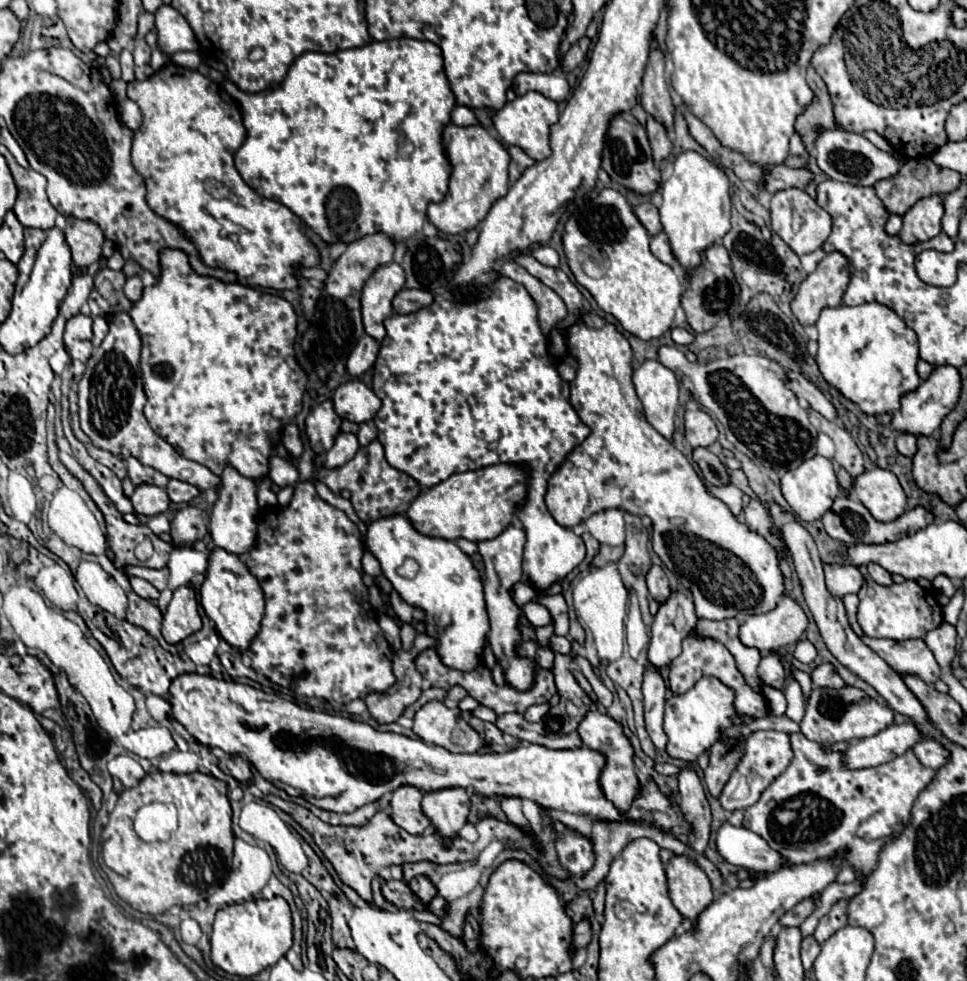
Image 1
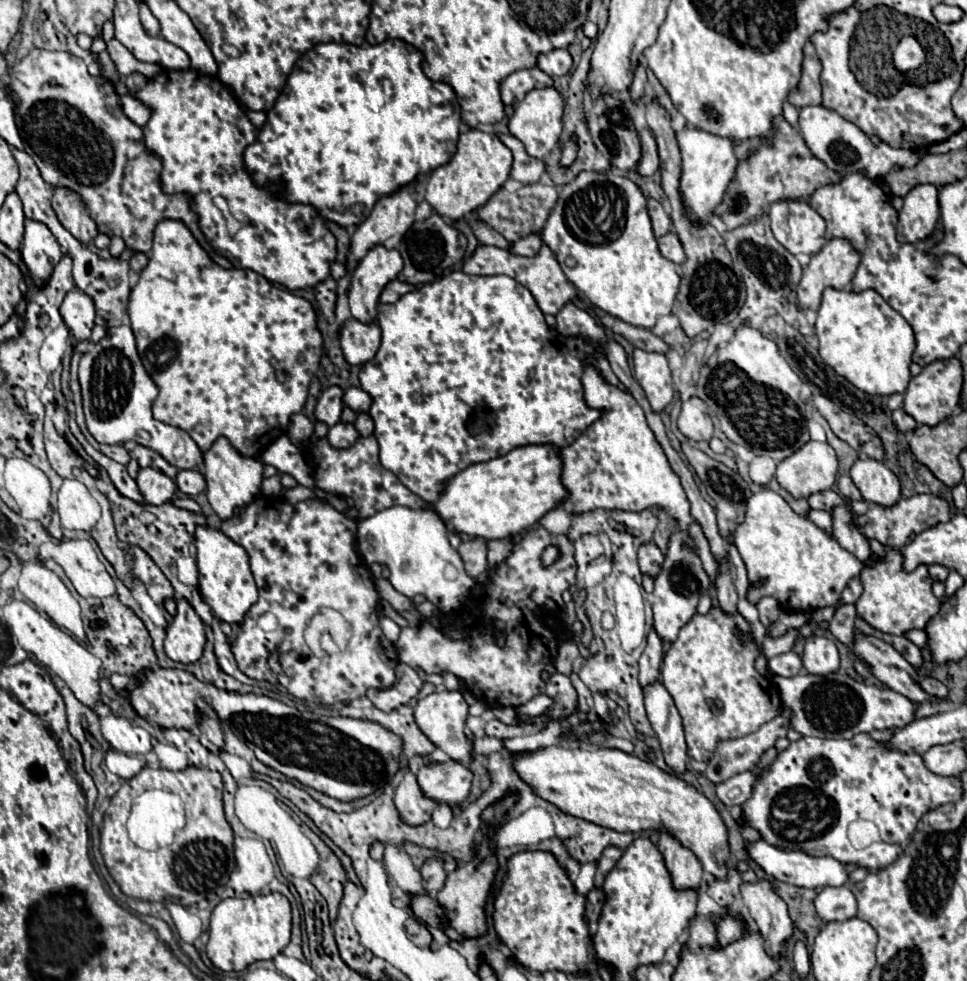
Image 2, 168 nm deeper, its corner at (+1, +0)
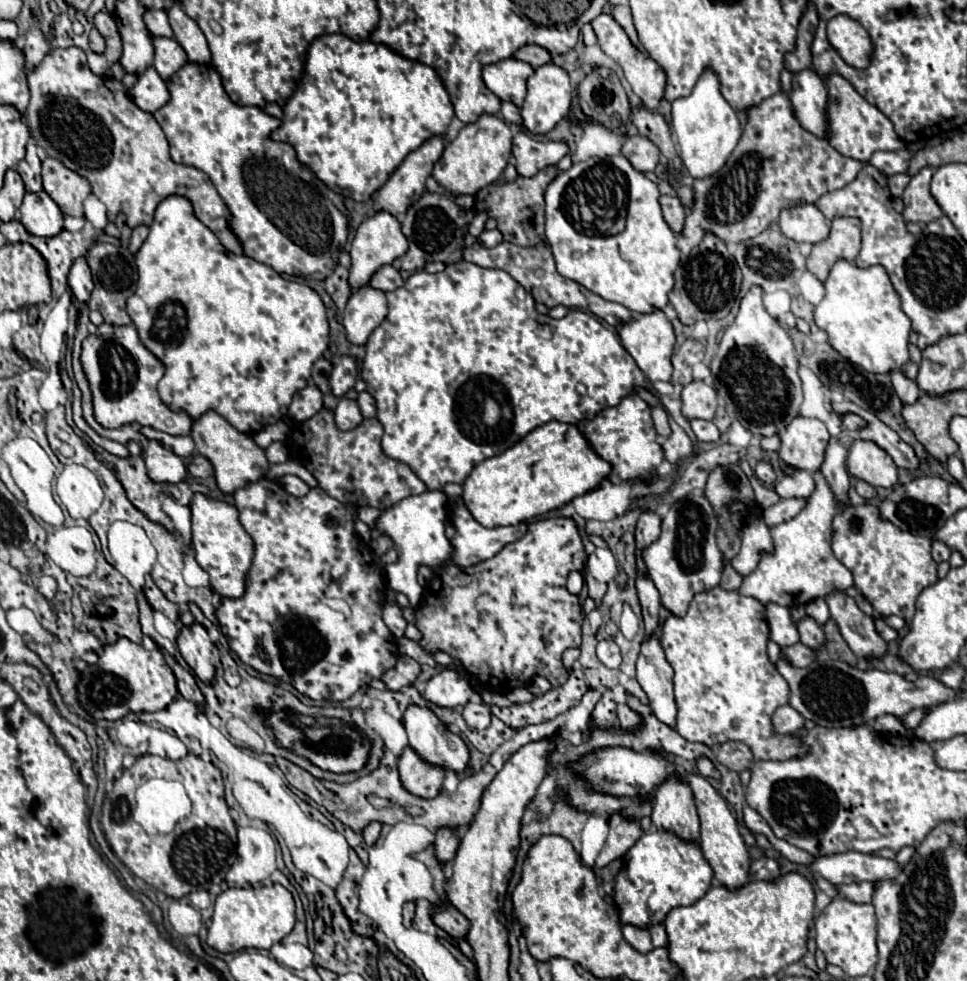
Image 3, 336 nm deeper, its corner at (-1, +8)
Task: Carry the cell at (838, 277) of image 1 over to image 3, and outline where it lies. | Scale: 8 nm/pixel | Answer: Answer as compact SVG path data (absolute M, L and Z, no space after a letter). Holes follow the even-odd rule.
M834 218L830 236L814 244L812 254L808 256L808 270L820 280L826 282L830 268L838 260L852 262L860 252L860 222L856 218Z

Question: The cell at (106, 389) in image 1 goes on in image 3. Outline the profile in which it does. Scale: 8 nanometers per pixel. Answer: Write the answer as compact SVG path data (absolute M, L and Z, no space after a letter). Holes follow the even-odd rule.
M100 324L96 334L90 334L82 342L80 362L92 390L96 422L102 424L104 428L120 428L124 424L138 422L140 426L150 426L170 436L190 434L192 428L190 416L184 412L174 414L162 404L156 384L164 376L164 366L152 352L144 348L132 324L128 326Z

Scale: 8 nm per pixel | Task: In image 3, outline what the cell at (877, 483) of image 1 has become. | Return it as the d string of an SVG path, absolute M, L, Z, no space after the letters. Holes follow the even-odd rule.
M854 440L846 468L852 476L866 480L874 488L892 488L898 482L898 468L894 460L874 442Z

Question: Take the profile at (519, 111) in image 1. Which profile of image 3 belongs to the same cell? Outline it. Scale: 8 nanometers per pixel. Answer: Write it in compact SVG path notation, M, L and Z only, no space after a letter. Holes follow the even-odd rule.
M544 64L540 66L530 78L528 78L528 96L520 108L522 124L532 134L548 134L570 110L572 102L572 86L566 70L562 70L556 64Z

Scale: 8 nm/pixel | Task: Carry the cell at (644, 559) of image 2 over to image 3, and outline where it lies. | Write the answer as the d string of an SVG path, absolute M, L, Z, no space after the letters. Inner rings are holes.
M642 512L636 524L636 548L644 550L658 540L662 528L662 518L656 512Z

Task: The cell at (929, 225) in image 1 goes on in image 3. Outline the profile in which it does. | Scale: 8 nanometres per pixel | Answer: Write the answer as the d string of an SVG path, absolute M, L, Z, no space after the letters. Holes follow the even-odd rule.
M922 168L916 176L912 176L910 184L904 190L904 220L906 222L918 222L928 224L932 220L938 220L942 216L942 210L934 196L930 194L930 182L932 182L932 168Z

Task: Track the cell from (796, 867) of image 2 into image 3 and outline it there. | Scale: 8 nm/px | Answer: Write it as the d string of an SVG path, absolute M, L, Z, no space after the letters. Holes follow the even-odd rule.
M842 852L842 854L828 854L818 856L810 862L810 870L818 872L830 884L848 884L860 880L886 880L894 878L902 866L894 860L862 854L862 852Z

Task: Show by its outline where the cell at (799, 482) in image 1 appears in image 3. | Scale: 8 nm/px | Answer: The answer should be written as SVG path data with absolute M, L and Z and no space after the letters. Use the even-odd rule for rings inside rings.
M794 418L786 432L780 436L782 446L778 456L796 470L818 472L824 464L830 434L820 420L814 418Z

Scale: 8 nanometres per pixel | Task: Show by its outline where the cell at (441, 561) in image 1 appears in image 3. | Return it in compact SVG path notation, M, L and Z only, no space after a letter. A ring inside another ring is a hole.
M442 490L436 492L422 492L418 496L408 496L406 500L400 500L398 504L386 508L372 528L372 536L388 536L394 542L394 548L398 552L398 560L390 566L386 566L386 582L392 590L406 594L410 601L410 607L419 608L423 600L423 588L416 580L418 568L442 568L442 564L452 562L454 548L450 540L444 534L446 522L448 522L448 498Z

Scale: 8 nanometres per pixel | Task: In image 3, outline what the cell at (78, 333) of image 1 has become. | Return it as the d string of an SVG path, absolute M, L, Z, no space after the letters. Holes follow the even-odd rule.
M84 258L76 260L70 274L68 274L68 286L70 286L70 292L72 296L82 302L82 304L88 304L90 302L90 294L94 290L94 282L92 282L92 276L90 276L90 268L86 266Z

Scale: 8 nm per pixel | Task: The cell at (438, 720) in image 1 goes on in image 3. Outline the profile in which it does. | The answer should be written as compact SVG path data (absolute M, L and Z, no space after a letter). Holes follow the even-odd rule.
M442 670L436 676L432 676L424 688L424 698L440 708L458 708L466 706L470 698L474 696L474 690L470 684L452 670Z

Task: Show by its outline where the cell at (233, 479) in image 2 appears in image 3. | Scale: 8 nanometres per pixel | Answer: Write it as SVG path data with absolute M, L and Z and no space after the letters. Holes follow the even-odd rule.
M206 412L194 422L192 440L195 444L194 454L200 454L212 462L216 484L224 494L234 494L238 488L244 488L246 484L260 480L262 476L266 476L266 470L270 468L264 450L250 436L238 432L216 412Z

